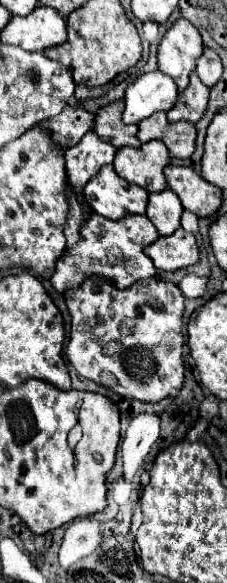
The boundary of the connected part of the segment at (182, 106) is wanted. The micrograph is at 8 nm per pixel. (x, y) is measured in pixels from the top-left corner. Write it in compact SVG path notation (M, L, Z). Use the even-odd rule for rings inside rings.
M193 72L189 86L179 94L175 106L167 112L167 120L169 122L187 120L187 122L195 124L197 120L203 118L203 114L207 110L207 102L209 102L209 88Z

